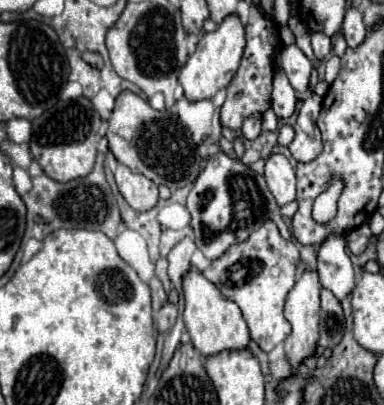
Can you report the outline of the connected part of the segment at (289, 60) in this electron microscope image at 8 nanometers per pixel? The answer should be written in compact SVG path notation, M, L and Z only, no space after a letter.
M296 45L284 47L282 69L288 75L290 85L296 91L308 91L308 79L310 79L310 73L312 73L312 63Z

